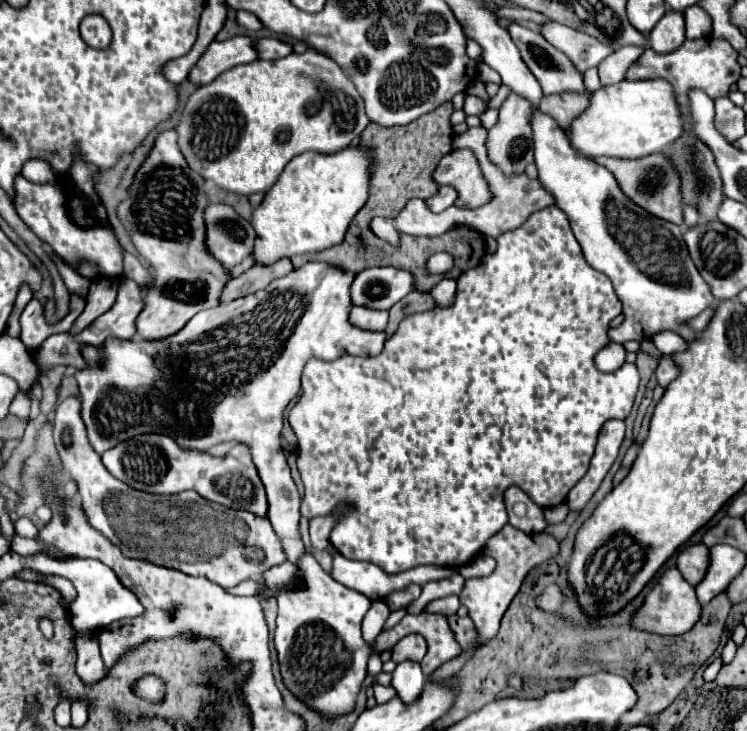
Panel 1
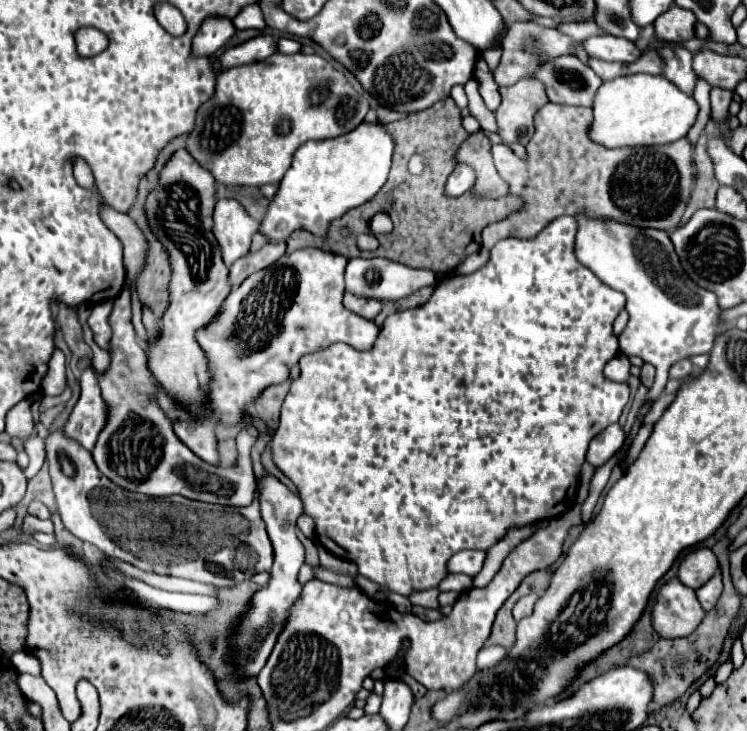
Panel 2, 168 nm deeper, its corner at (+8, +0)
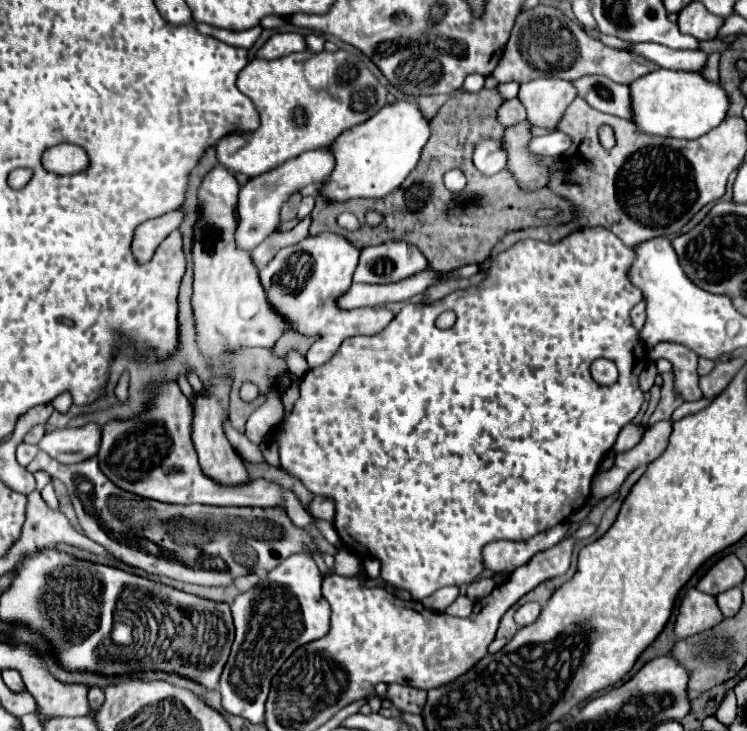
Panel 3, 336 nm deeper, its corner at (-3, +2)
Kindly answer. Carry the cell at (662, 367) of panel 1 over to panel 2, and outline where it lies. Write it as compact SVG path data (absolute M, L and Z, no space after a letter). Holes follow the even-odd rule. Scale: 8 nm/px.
M683 359L681 363L675 363L675 365L671 367L669 377L671 377L671 379L683 379L683 377L687 377L687 375L691 373L691 369L693 369L693 363L691 363L689 359Z

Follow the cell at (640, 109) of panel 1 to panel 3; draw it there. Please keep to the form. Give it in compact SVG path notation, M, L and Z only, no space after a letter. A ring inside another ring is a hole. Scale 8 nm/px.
M658 69L630 85L632 91L632 121L642 133L676 139L696 139L718 127L728 109L728 97L720 83L706 81L700 73Z

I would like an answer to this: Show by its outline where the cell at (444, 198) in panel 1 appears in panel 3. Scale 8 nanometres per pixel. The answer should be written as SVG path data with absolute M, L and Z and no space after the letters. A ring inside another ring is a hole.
M480 141L480 147L474 151L474 165L482 175L494 175L504 169L506 153L502 151L500 141Z

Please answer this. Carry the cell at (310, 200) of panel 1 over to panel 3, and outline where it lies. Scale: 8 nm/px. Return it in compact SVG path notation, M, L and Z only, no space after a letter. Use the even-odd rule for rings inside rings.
M396 101L384 105L372 119L344 131L332 145L336 169L324 179L320 195L326 201L350 201L358 197L380 199L402 185L408 173L416 167L422 147L430 137L428 121L414 103Z

